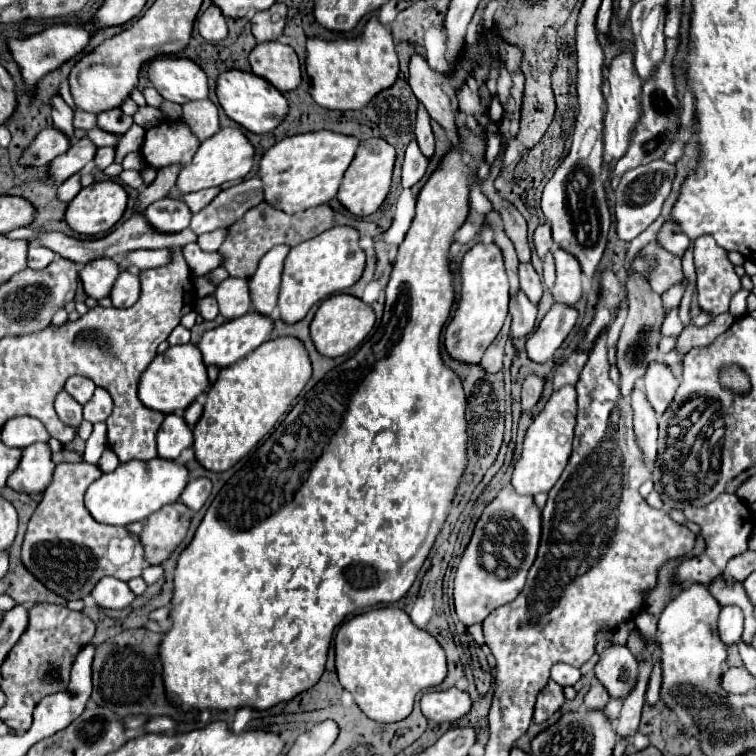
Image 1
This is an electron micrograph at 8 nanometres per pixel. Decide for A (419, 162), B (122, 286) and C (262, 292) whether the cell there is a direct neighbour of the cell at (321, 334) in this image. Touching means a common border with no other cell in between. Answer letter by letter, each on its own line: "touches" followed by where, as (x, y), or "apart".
A: apart
B: apart
C: apart

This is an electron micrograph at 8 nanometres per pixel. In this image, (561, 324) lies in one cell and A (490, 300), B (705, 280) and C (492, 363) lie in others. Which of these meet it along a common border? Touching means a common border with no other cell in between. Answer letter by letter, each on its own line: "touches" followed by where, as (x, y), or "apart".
A: apart
B: apart
C: apart

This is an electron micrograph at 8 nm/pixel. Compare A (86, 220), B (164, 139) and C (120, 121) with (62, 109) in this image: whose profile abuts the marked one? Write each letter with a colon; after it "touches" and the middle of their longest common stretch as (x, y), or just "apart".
A: apart
B: apart
C: apart

